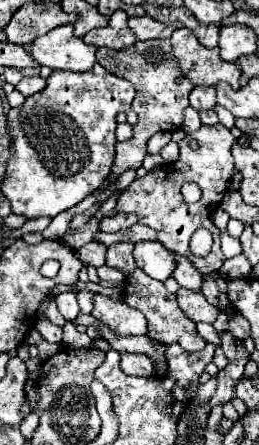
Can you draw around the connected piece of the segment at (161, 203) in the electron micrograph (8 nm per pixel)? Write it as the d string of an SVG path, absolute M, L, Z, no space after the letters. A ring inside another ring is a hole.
M222 124L216 126L200 126L194 134L186 134L186 138L180 142L182 150L180 150L180 158L172 164L166 164L158 170L148 172L144 178L136 178L130 188L126 192L120 194L118 204L116 204L116 212L118 214L136 214L140 224L152 226L158 234L158 240L172 252L186 256L202 274L210 274L210 272L218 272L222 266L222 250L220 250L220 230L214 226L212 222L212 212L214 208L220 204L224 192L228 190L228 182L232 176L232 154L230 148L236 142L236 138L230 134L228 128L224 128ZM196 140L198 142L198 150L190 148L190 142ZM184 182L196 182L202 190L202 198L196 204L188 204L184 202L180 188ZM198 228L206 228L212 232L214 236L214 244L212 250L206 258L198 258L190 252L188 242L190 236L198 230Z

